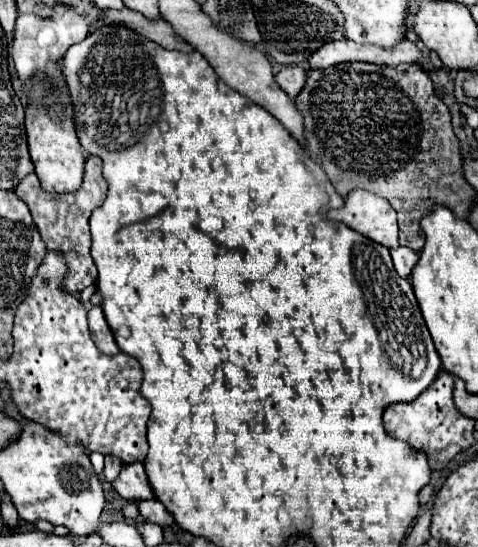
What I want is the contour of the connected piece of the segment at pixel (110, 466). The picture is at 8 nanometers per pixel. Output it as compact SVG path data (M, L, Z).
M105 455L105 479L111 483L119 473L121 473L121 469L123 469L123 463L121 463L121 459L117 459L117 457L113 457L113 455Z

